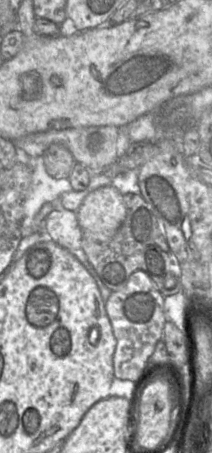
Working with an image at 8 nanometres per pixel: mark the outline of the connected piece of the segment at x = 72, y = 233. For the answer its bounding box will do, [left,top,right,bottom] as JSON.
[45,209,112,302]

